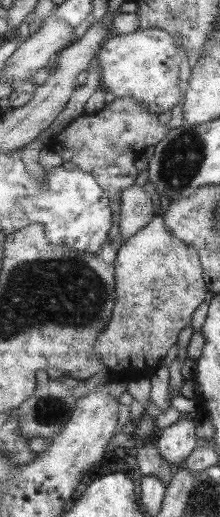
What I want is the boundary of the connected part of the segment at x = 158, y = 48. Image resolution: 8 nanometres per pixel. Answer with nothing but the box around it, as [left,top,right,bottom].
[96,28,184,114]

